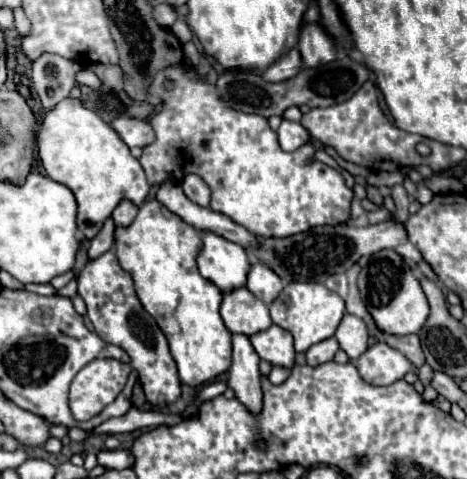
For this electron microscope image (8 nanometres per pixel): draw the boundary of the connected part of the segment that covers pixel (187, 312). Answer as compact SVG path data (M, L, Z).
M147 200L139 206L135 220L127 228L115 226L113 238L115 238L115 244L113 244L115 254L121 268L133 276L135 290L141 304L155 318L157 326L161 328L161 332L165 334L169 342L171 354L177 362L177 372L181 382L195 388L225 374L231 366L231 332L227 330L219 314L223 292L213 282L203 278L197 270L195 258L199 252L199 232L191 224L183 222L177 214L167 210L161 202Z

